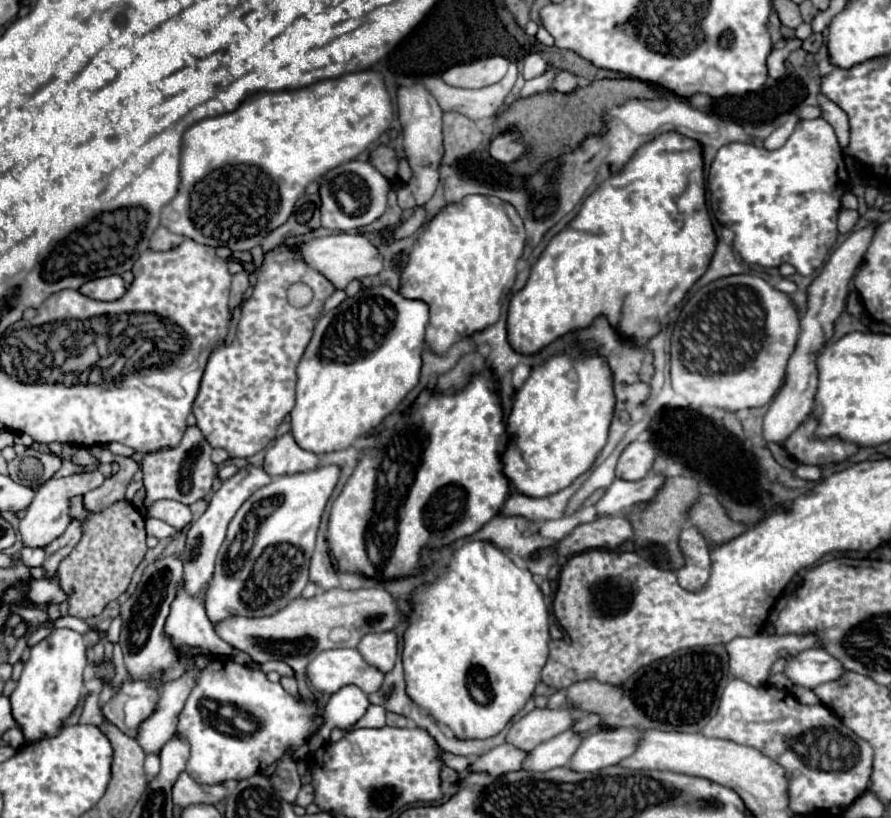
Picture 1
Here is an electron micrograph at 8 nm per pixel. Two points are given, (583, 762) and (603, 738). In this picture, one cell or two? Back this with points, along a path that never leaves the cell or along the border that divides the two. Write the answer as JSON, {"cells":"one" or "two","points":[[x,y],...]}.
{"cells":"one","points":[[585,750]]}

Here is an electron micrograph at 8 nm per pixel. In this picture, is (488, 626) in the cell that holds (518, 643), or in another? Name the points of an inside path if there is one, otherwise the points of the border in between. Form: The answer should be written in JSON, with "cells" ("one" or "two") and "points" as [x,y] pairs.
{"cells":"one","points":[[500,641]]}

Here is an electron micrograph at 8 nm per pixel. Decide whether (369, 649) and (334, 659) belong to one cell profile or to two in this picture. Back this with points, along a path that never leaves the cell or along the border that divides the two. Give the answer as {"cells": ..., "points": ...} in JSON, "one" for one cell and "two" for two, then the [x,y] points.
{"cells":"two","points":[[356,648],[366,660],[366,663],[370,664],[370,667],[378,668],[378,671],[385,674]]}

